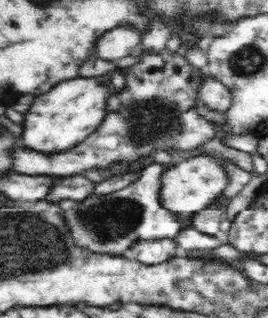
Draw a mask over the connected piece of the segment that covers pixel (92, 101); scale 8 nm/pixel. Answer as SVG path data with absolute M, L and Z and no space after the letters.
M94 77L71 78L56 84L46 92L36 96L30 109L24 113L24 134L19 139L20 146L37 153L61 153L73 146L81 144L86 137L96 131L104 121L105 107L112 85L104 85Z

